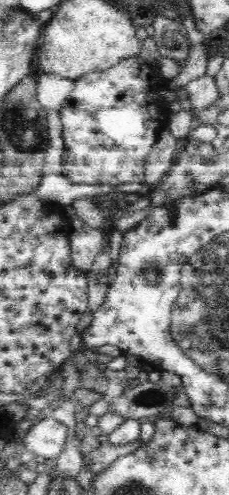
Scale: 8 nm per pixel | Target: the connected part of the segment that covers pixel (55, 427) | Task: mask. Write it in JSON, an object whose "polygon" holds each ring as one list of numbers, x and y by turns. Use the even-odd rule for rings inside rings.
{"polygon":[[40,419,21,440,26,446,25,451,35,453,39,460,57,459,67,443,69,429,55,419]]}

